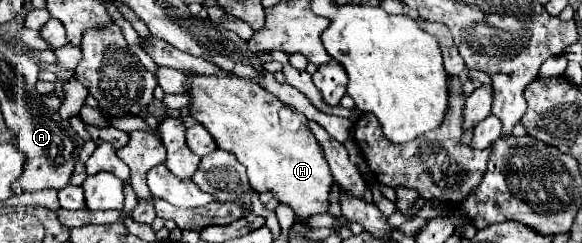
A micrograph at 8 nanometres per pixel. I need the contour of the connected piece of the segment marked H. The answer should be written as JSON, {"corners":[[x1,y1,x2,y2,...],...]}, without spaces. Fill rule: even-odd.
{"corners":[[191,75,189,81,189,95,193,97,191,115,207,127,219,149,233,153,245,165,253,191,271,193,281,205,291,207,297,223,329,211,329,193,335,183,305,115,281,103,251,79,205,79,205,75]]}

